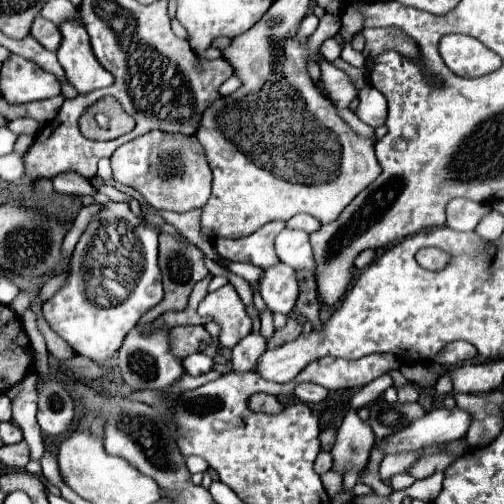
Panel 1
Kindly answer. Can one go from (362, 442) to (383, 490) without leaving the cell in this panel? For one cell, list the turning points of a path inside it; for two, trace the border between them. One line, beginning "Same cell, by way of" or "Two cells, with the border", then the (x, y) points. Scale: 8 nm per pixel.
Two cells, with the border (359, 473), (361, 473), (361, 471), (364, 469), (364, 466), (366, 466), (366, 464), (368, 463), (371, 451), (375, 447)

